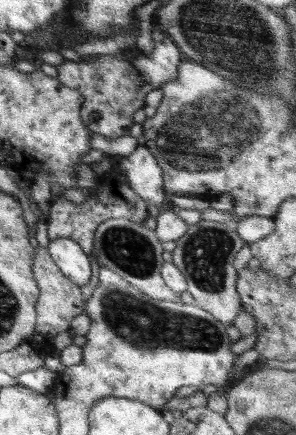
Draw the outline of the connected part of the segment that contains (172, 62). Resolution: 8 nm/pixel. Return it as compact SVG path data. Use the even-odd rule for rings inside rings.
M152 30L153 53L145 55L135 51L116 55L96 55L88 61L71 61L64 59L56 66L56 78L63 86L79 90L84 96L80 115L85 126L92 134L100 134L105 138L119 138L129 135L129 127L134 123L133 114L144 108L145 96L151 90L160 88L167 82L177 80L178 66L183 61L180 48L163 32ZM97 112L99 120L91 120L89 116Z

